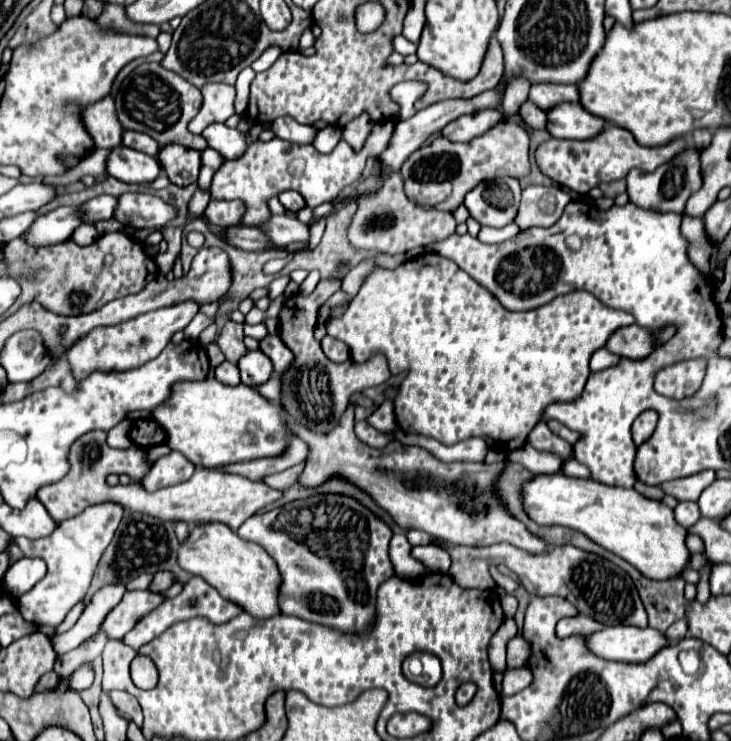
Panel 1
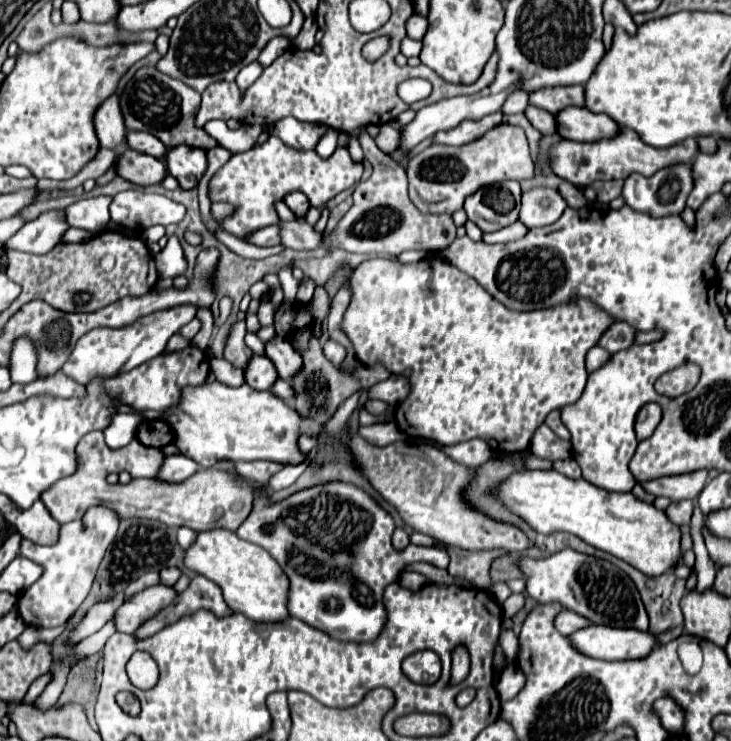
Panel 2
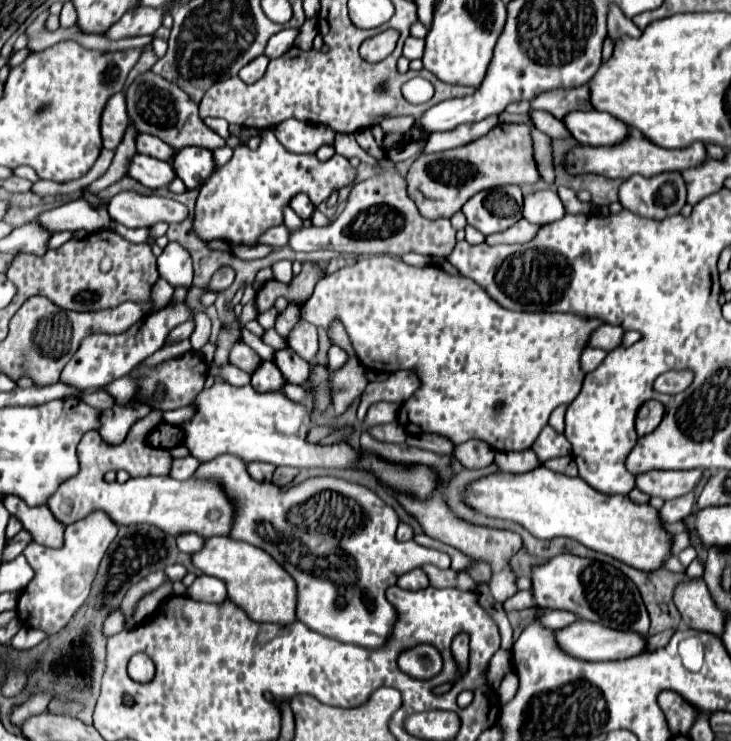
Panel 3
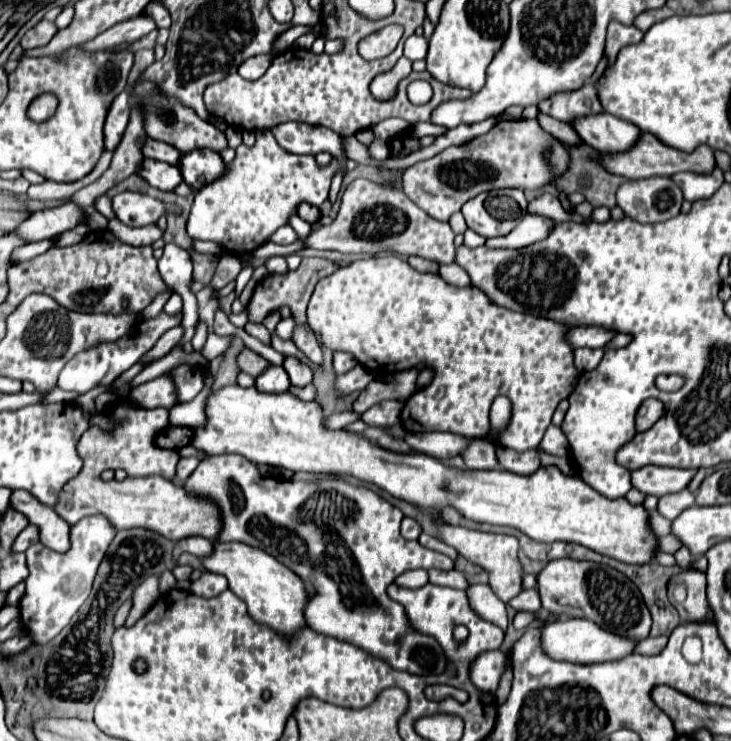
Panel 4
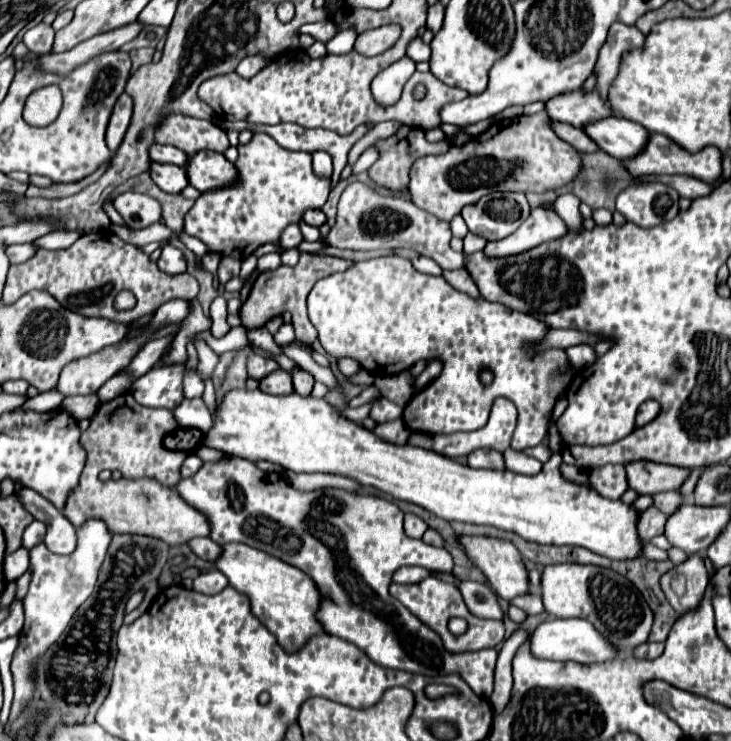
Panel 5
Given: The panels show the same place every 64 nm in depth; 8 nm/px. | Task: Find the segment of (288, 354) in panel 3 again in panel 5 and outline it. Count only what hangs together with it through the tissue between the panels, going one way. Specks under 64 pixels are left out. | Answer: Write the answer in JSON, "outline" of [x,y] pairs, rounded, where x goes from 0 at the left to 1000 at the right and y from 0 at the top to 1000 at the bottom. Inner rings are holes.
{"outline":[[[402,499],[399,502],[399,513],[402,513],[402,526],[410,532],[410,534],[424,534],[427,532],[427,505],[416,502],[416,499]]]}

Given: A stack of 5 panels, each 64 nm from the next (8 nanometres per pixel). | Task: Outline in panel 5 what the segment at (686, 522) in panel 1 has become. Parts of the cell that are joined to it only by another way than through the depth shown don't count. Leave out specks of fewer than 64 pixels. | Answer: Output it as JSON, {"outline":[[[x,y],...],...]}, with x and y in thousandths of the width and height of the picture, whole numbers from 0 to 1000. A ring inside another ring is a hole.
{"outline":[[[900,664],[900,667],[895,667],[892,669],[892,675],[895,675],[895,683],[900,686],[900,688],[906,688],[908,694],[919,694],[930,680],[933,680],[933,669],[930,669],[930,664]]]}

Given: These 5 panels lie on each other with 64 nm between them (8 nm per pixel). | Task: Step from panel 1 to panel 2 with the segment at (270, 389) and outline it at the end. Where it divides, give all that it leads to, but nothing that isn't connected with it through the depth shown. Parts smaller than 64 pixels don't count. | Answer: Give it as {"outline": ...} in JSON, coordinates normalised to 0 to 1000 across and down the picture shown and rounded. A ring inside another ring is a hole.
{"outline":[[[380,510],[375,517],[371,529],[387,540],[394,540],[401,536],[404,530],[398,517],[395,514],[389,514],[384,510]]]}

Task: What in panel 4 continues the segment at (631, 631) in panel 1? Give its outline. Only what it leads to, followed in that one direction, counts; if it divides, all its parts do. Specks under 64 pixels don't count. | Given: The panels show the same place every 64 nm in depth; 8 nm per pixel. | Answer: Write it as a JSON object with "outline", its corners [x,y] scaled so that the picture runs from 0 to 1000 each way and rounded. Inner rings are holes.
{"outline":[[[766,834],[758,839],[750,839],[739,848],[739,869],[744,874],[747,885],[755,885],[755,891],[774,891],[785,896],[813,896],[813,893],[829,893],[829,891],[843,891],[865,883],[867,869],[865,864],[840,858],[821,845],[810,842],[807,837],[796,834]]]}

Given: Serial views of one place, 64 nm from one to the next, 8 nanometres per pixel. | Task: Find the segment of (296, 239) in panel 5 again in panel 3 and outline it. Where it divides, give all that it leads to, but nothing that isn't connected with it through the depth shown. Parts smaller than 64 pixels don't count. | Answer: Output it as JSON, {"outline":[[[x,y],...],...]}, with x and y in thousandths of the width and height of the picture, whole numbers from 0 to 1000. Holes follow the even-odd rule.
{"outline":[[[389,302],[369,308],[369,310],[356,321],[356,329],[367,329],[367,332],[375,332],[375,335],[389,335],[389,332],[394,329],[394,308],[391,308]]]}

